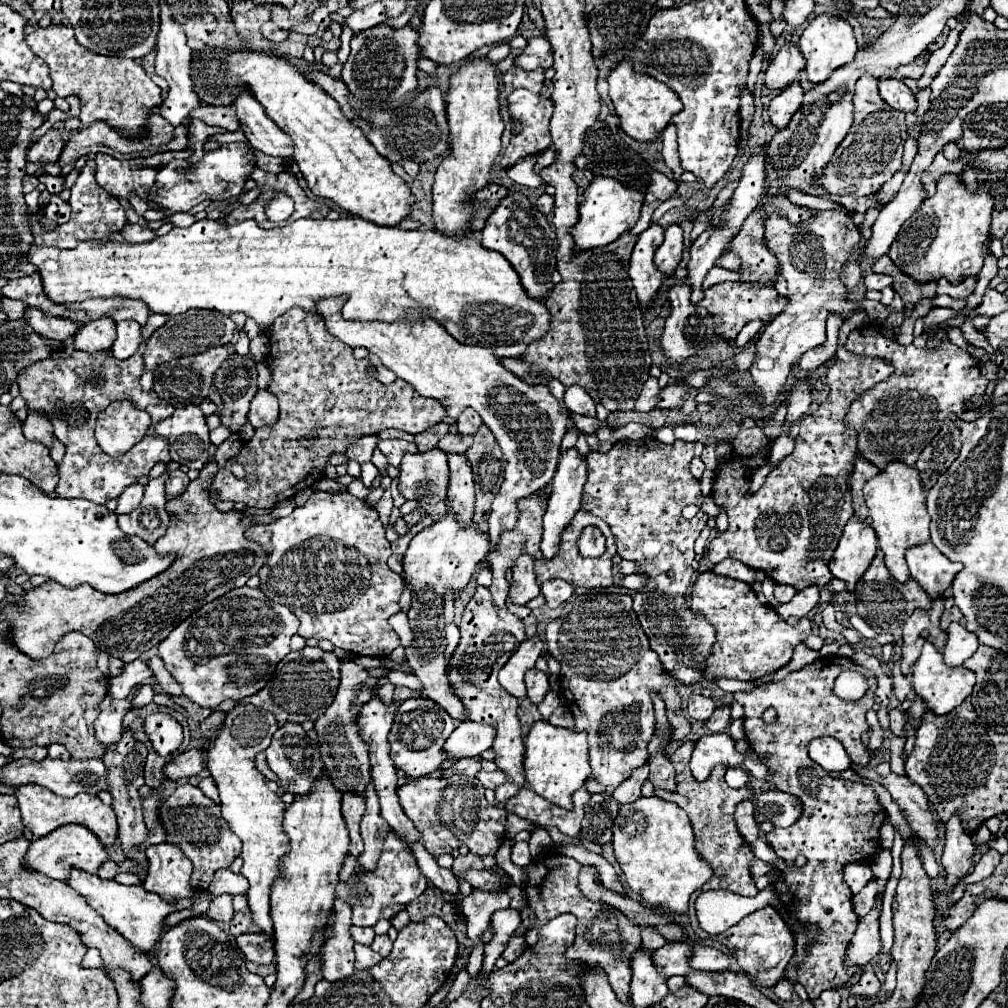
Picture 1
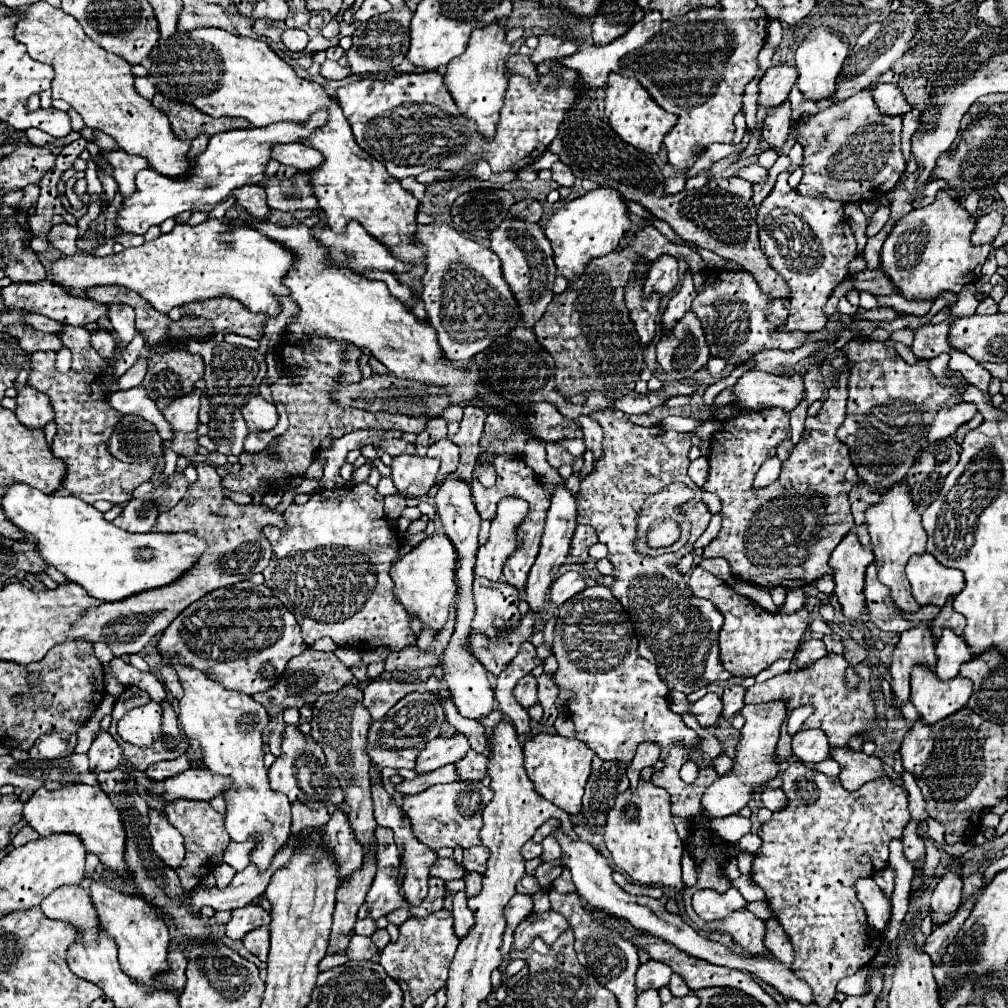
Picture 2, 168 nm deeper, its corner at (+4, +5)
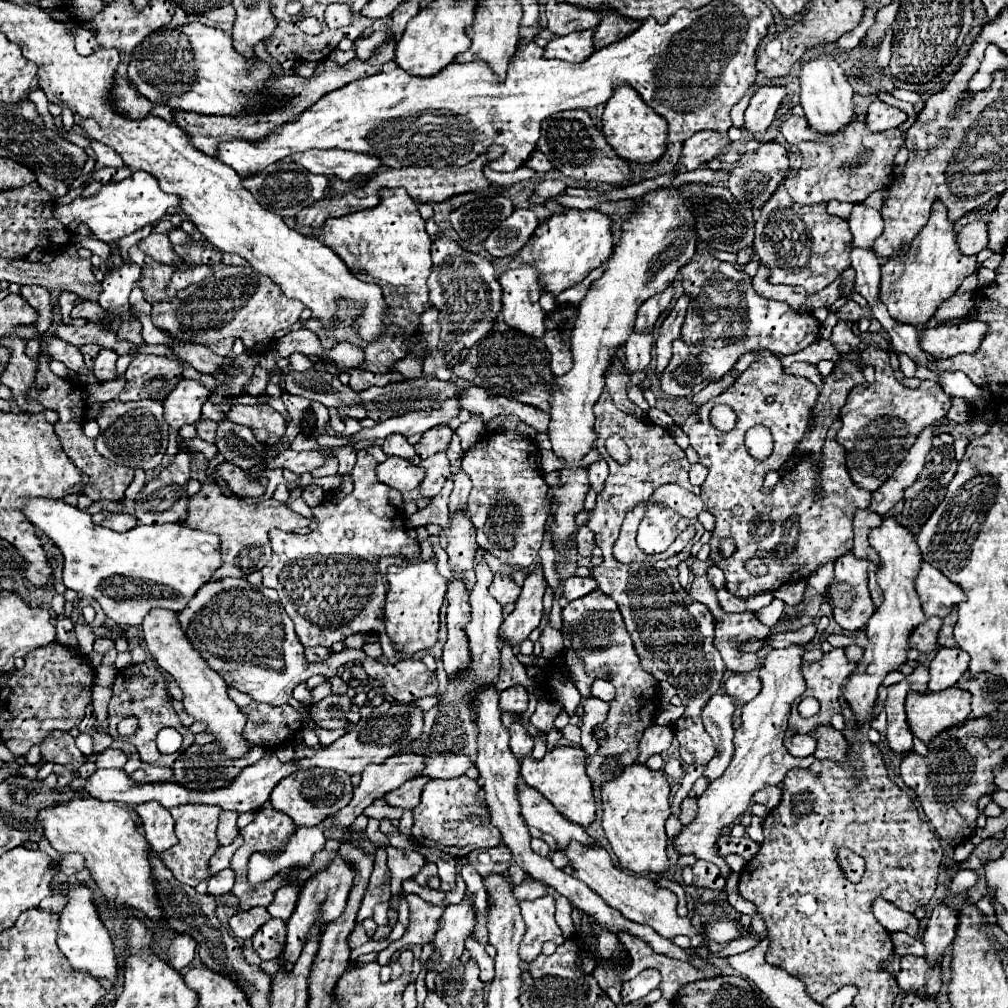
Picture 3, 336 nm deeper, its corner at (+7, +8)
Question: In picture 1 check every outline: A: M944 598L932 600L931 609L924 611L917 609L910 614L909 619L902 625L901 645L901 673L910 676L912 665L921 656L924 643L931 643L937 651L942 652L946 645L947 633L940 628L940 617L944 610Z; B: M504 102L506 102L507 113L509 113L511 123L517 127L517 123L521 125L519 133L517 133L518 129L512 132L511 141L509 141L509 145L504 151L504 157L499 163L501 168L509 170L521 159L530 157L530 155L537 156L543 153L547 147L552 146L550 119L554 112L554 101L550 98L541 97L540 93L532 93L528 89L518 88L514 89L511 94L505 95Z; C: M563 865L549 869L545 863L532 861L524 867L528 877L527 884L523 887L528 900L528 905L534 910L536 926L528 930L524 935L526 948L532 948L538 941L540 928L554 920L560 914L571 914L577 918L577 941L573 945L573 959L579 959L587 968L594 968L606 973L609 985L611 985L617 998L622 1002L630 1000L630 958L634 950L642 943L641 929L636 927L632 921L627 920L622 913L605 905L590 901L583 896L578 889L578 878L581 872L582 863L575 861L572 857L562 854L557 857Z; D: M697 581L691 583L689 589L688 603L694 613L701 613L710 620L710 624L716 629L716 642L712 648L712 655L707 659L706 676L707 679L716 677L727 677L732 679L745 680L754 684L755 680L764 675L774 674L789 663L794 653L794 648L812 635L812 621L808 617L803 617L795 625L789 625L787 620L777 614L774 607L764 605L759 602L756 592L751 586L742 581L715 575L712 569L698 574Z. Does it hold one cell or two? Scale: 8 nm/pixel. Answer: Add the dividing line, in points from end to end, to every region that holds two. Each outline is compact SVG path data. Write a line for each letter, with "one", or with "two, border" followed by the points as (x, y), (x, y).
A: one
B: one
C: one
D: one

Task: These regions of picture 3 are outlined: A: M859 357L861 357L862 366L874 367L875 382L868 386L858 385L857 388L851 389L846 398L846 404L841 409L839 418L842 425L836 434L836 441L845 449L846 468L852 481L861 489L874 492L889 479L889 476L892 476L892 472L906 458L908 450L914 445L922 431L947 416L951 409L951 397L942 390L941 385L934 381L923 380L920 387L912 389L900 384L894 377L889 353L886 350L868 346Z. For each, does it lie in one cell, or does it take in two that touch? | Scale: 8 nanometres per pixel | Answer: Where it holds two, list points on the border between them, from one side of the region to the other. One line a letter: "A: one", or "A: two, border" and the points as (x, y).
A: one

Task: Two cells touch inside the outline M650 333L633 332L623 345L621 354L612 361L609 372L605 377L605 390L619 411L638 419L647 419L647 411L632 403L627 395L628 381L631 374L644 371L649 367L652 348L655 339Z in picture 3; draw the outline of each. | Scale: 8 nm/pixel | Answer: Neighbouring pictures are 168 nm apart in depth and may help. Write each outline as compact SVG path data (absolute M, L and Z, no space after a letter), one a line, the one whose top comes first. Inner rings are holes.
M633 332L630 334L628 341L623 345L621 355L623 358L623 372L637 373L644 371L649 367L652 348L655 344L655 339L650 333L640 334Z
M618 355L612 361L609 372L605 377L605 390L619 411L632 415L638 419L647 419L647 411L632 403L627 395L628 381L631 374L623 372L623 355Z

